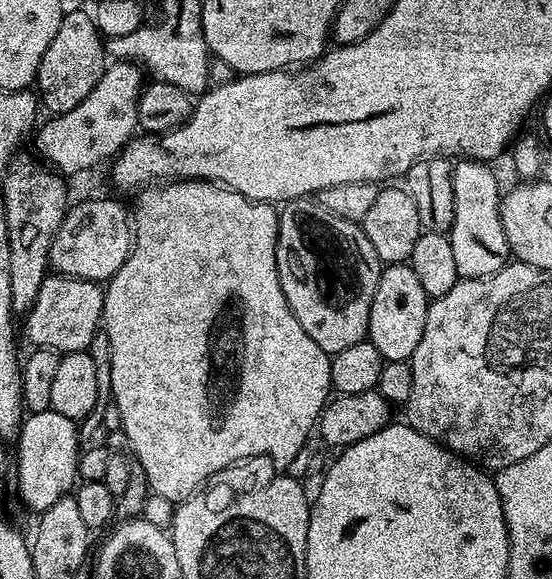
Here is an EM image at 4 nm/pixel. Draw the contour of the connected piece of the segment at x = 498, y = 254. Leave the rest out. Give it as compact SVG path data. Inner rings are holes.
M460 158L452 164L452 185L454 186L454 222L451 232L447 233L450 246L454 246L454 263L458 266L458 274L462 280L486 278L498 274L509 263L510 253L506 234L500 221L500 202L502 187L492 173L493 165L483 160Z

